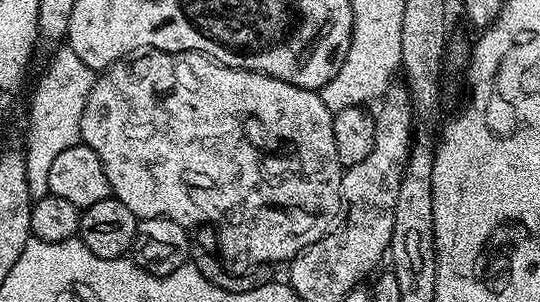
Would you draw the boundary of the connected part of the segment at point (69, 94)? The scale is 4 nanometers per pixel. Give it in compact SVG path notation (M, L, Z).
M63 45L56 51L59 52L52 57L47 72L40 77L31 95L31 111L39 115L39 119L31 119L27 123L25 154L29 189L35 197L48 194L49 169L57 153L61 153L63 147L72 147L80 142L81 113L85 113L85 101L89 101L89 93L97 78L96 72L91 71L77 53L73 53L71 46Z

